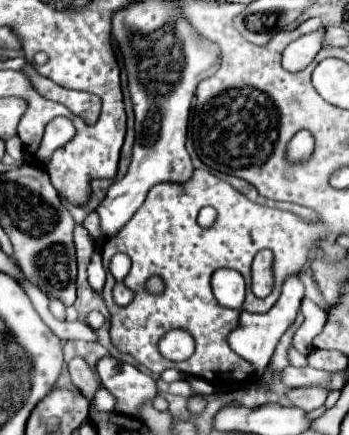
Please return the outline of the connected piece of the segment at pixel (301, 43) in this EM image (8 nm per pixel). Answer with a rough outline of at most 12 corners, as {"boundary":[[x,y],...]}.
{"boundary":[[324,29],[297,39],[283,51],[287,71],[305,69],[322,48]]}

